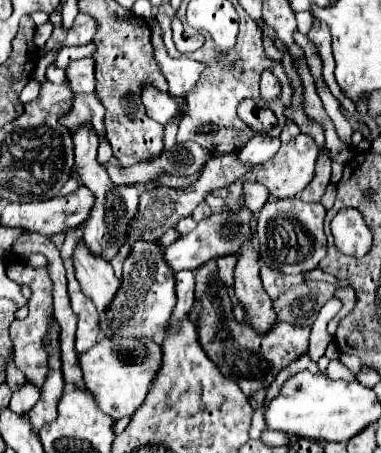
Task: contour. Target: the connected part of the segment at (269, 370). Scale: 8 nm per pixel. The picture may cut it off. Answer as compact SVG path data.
M211 259L203 267L199 267L195 273L195 279L197 279L195 297L203 303L203 311L197 323L199 343L203 345L209 359L221 369L221 373L227 379L235 379L235 383L239 383L245 395L253 395L261 389L267 389L275 381L279 371L283 371L295 359L307 353L309 327L291 327L291 323L275 323L275 327L269 333L257 335L245 323L235 323L231 313L233 305L229 301L225 285L217 277L215 267L217 267L215 259Z

